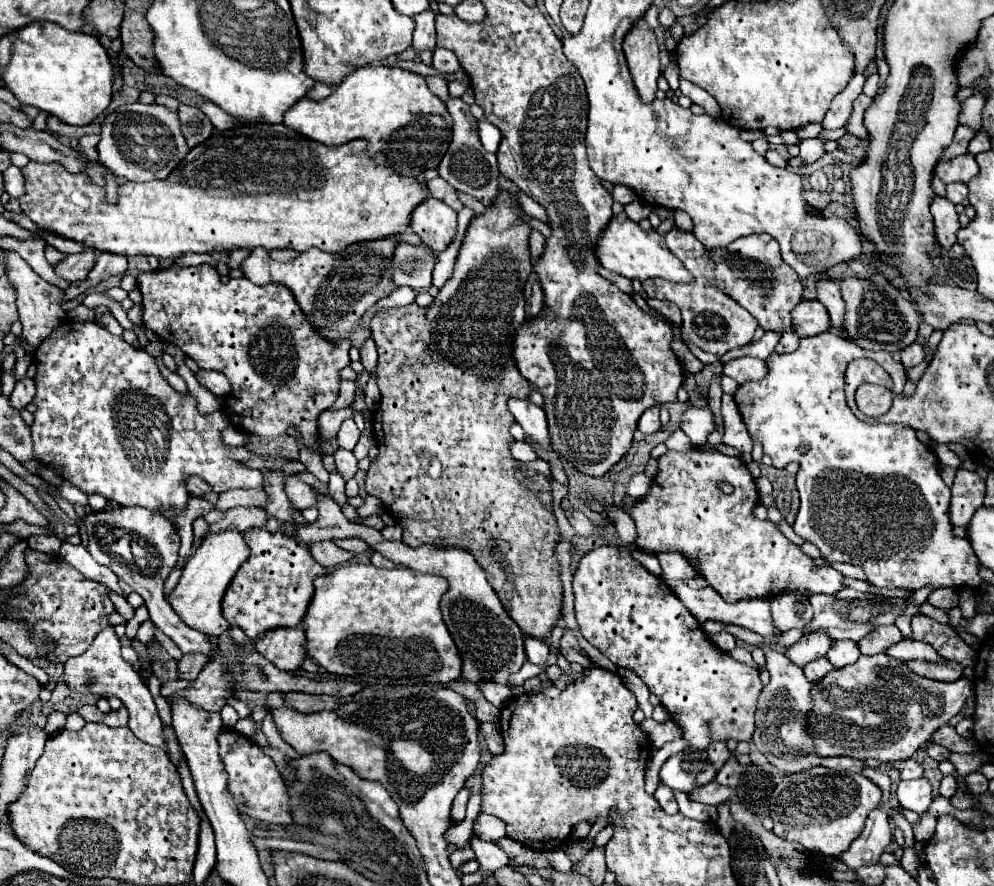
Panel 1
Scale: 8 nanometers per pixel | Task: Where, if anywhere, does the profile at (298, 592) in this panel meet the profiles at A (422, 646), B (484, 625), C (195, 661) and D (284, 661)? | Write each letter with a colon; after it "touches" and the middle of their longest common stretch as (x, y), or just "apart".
A: touches (312, 596)
B: touches (277, 531)
C: apart
D: touches (278, 628)

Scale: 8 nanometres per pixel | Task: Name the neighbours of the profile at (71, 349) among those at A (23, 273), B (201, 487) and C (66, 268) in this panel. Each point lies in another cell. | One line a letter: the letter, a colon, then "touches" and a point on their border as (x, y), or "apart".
A: touches (49, 333)
B: touches (200, 479)
C: apart

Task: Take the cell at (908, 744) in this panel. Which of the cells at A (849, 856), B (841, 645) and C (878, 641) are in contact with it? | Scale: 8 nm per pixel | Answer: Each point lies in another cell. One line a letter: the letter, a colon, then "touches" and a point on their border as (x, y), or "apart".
A: apart
B: touches (847, 664)
C: touches (873, 654)

